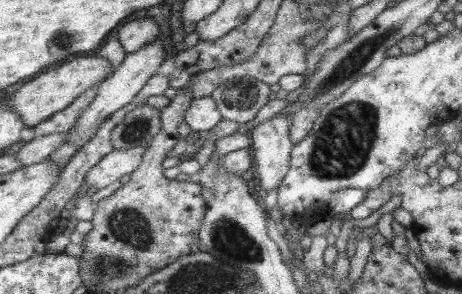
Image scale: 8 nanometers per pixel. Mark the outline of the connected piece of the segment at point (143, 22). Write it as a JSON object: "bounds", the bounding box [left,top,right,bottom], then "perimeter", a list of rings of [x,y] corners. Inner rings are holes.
{"bounds":[116,18,160,54],"perimeter":[[[141,18],[132,20],[120,27],[116,37],[120,40],[126,54],[132,54],[150,44],[159,34],[160,27],[153,18],[152,20]]]}

